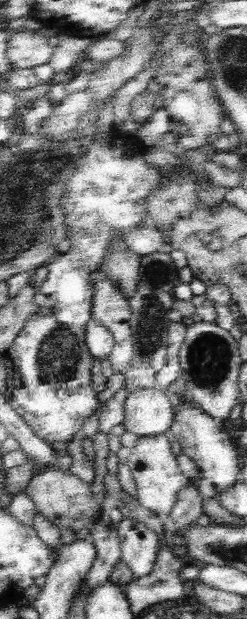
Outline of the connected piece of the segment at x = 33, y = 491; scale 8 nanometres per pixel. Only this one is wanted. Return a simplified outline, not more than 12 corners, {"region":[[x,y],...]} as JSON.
{"region":[[37,470],[26,485],[36,512],[78,532],[95,523],[90,483]]}

